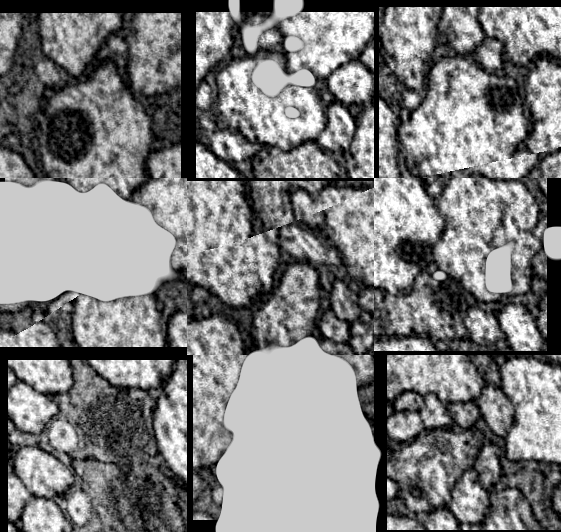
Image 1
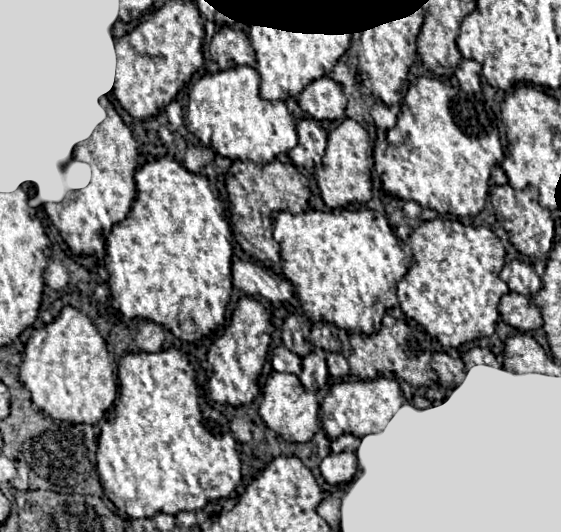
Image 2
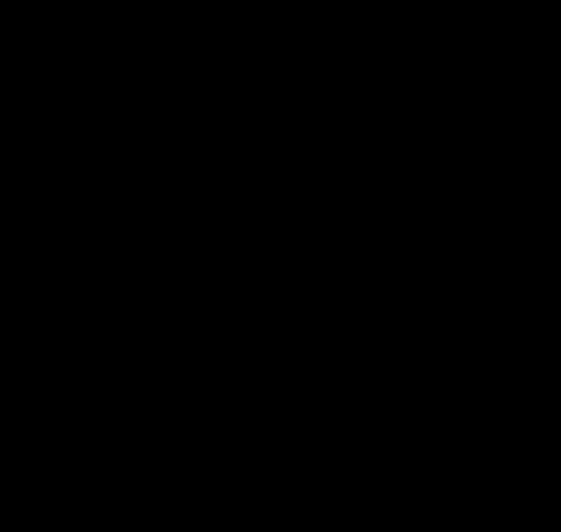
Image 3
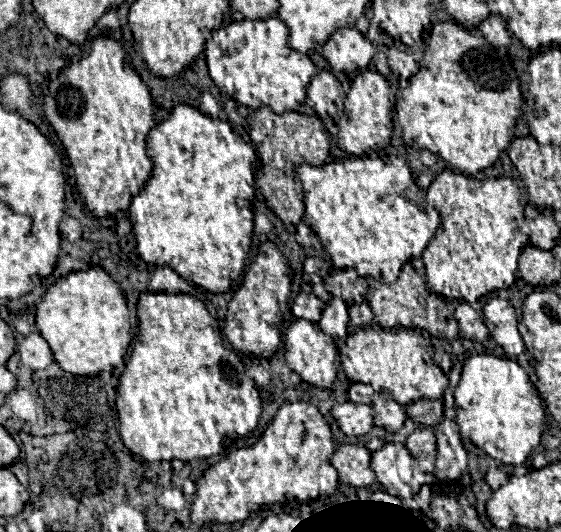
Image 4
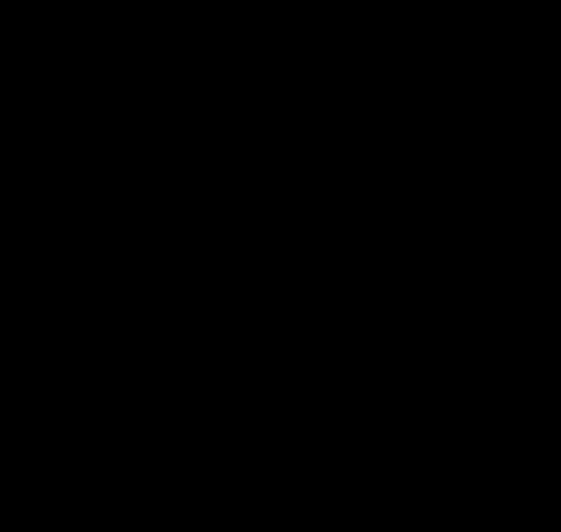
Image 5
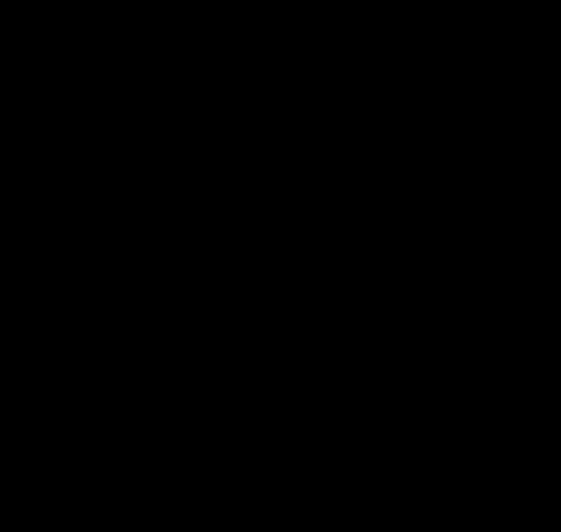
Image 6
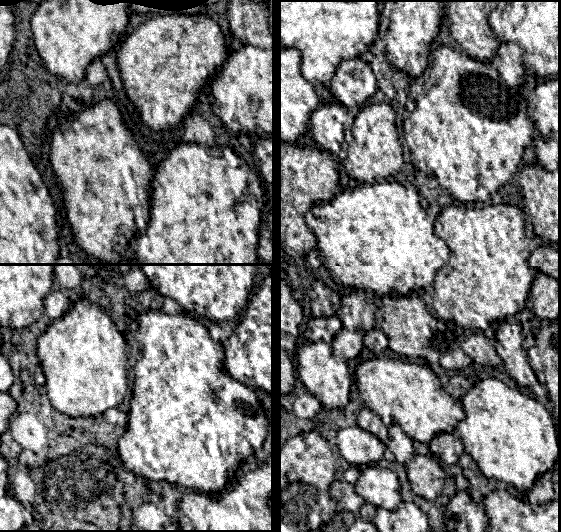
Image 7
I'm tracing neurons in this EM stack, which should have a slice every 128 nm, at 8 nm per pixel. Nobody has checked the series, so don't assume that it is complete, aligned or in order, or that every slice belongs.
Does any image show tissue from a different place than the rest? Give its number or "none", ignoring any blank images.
none

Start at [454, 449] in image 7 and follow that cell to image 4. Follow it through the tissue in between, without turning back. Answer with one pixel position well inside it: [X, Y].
[425, 412]

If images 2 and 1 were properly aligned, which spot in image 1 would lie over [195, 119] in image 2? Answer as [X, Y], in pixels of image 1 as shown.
[223, 107]

